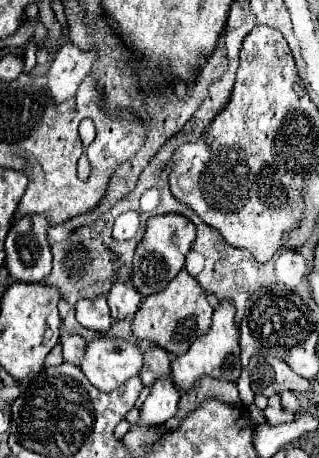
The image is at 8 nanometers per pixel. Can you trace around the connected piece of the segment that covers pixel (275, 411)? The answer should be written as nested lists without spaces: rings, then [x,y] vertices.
[[[275,394],[275,396],[269,398],[269,406],[265,408],[265,418],[271,426],[279,426],[279,424],[295,420],[295,412],[285,410],[283,404],[281,404],[281,398]]]

